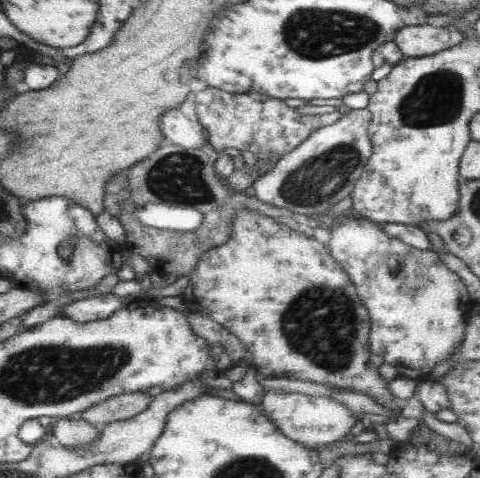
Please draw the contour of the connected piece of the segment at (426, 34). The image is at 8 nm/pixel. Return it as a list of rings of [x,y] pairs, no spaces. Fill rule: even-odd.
[[[429,24],[403,27],[394,33],[392,41],[405,58],[419,58],[452,47],[462,40],[458,30]]]

